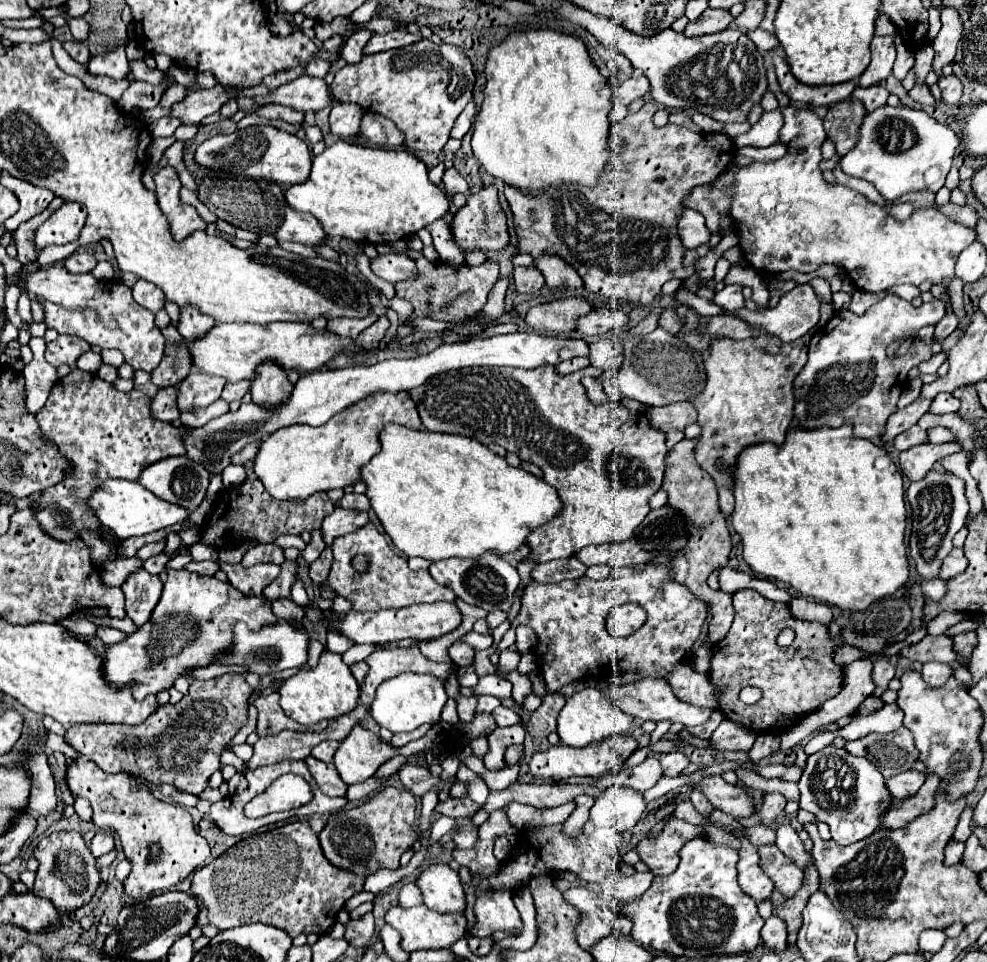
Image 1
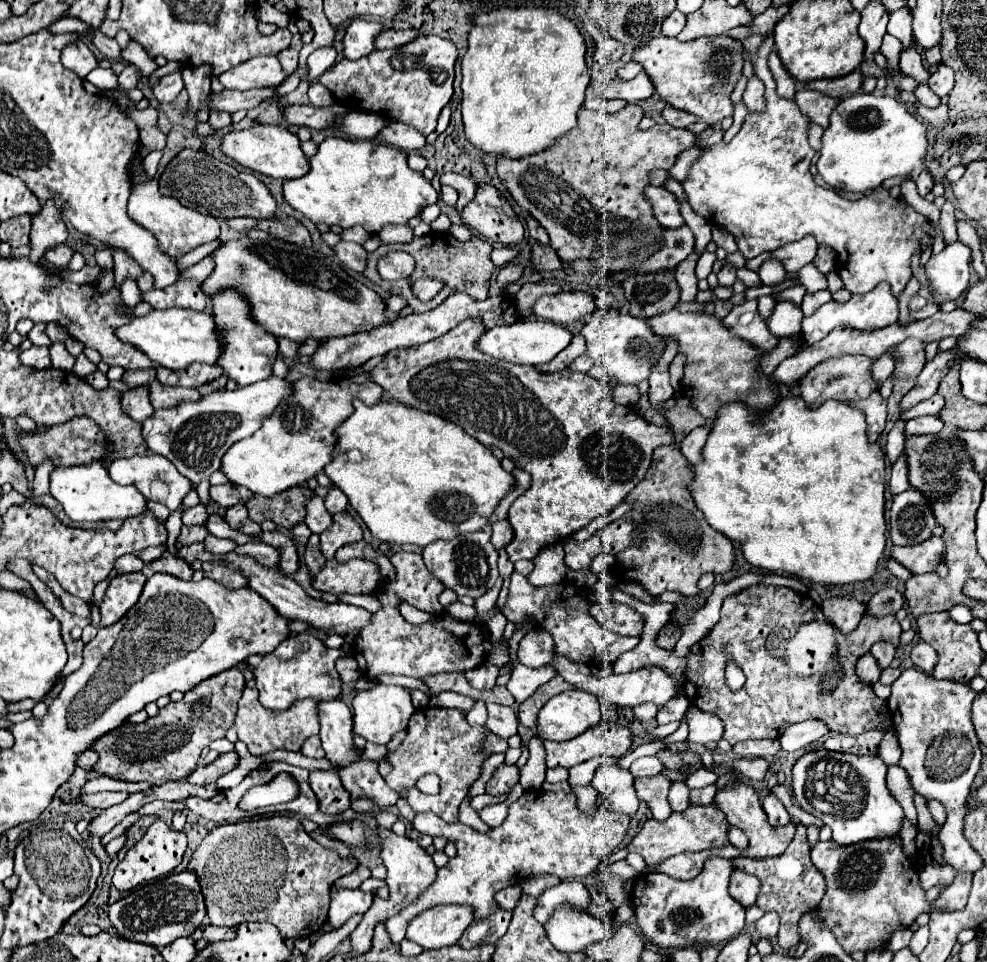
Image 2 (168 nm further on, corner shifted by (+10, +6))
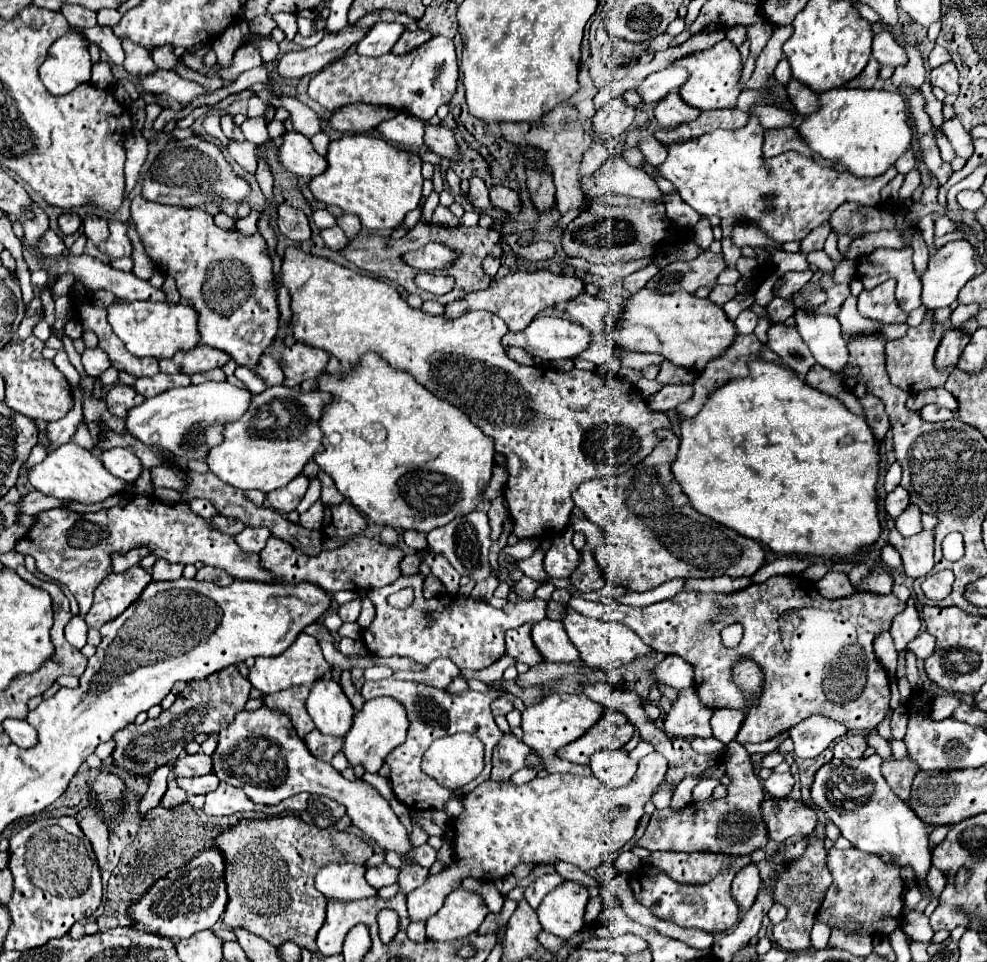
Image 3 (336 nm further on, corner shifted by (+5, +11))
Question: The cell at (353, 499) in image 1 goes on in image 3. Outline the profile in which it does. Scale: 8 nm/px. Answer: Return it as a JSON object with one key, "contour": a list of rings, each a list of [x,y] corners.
{"contour":[[[318,473],[318,477],[322,479],[322,503],[324,505],[340,505],[342,501],[344,501],[344,497],[340,495],[340,491],[336,489],[336,483],[334,483],[334,479],[330,477],[330,475],[326,475],[326,473]]]}

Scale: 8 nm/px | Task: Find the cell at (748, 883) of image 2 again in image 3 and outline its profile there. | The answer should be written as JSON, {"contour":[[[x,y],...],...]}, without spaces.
{"contour":[[[750,863],[748,867],[744,867],[736,873],[736,877],[732,881],[732,897],[738,903],[742,913],[752,907],[760,887],[762,887],[762,879],[760,879],[758,867],[754,863]]]}

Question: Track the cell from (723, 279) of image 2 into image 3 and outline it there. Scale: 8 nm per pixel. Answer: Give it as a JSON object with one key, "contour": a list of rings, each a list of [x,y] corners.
{"contour":[[[730,237],[728,239],[722,239],[722,255],[724,255],[726,267],[730,267],[730,269],[734,269],[736,267],[736,261],[742,257],[740,247],[736,247]]]}

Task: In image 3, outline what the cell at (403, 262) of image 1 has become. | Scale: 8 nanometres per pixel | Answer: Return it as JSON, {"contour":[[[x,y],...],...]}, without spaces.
{"contour":[[[334,225],[332,229],[324,229],[324,231],[320,231],[320,235],[322,235],[322,239],[324,239],[324,243],[332,249],[332,251],[344,251],[344,247],[348,247],[348,243],[350,243],[350,239],[344,235],[344,231],[338,227],[338,225]]]}

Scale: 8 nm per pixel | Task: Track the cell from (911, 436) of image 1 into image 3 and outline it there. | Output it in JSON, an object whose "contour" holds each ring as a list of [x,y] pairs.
{"contour":[[[926,405],[922,411],[920,411],[920,417],[928,423],[938,423],[938,421],[950,421],[954,417],[954,413],[950,409],[940,409],[936,405]]]}

